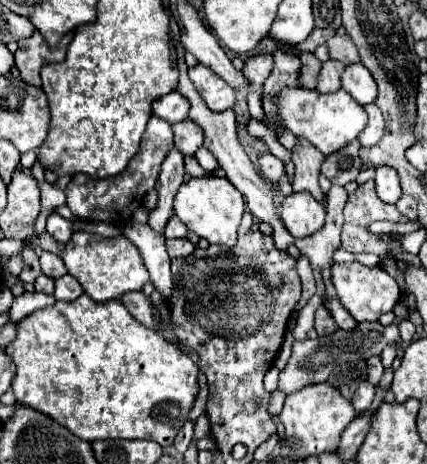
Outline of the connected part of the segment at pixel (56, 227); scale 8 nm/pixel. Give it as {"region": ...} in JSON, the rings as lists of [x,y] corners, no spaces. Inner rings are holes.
{"region":[[[52,212],[48,216],[48,226],[46,226],[46,232],[56,240],[56,242],[62,242],[66,244],[72,236],[72,224],[68,220],[64,220],[60,214]]]}

